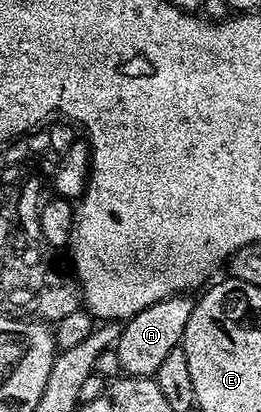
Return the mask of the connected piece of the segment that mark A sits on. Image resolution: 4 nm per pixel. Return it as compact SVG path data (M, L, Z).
M187 296L166 298L122 323L119 331L119 340L114 349L117 352L120 371L132 378L150 378L161 368L165 356L173 352L183 341L185 324L189 324L189 312L193 312L194 301Z

